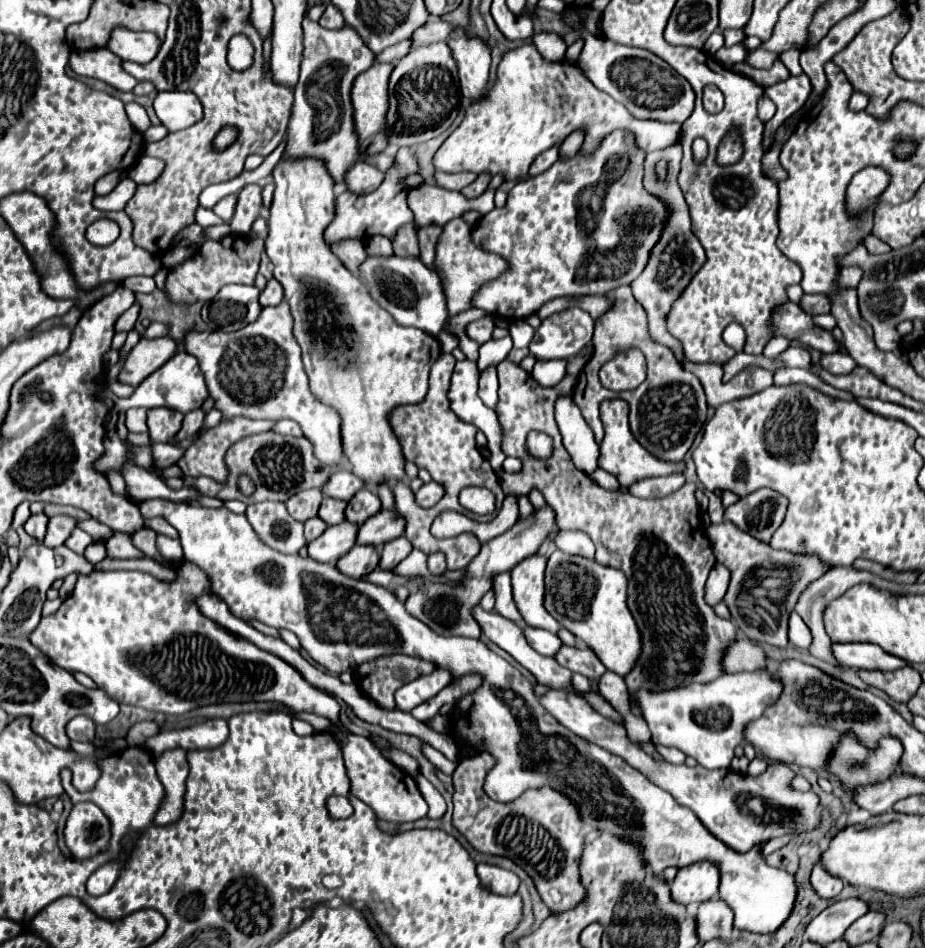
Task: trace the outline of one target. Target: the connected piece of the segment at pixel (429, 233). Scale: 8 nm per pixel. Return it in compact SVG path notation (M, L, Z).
M436 224L420 226L416 230L416 236L418 236L418 246L420 246L420 260L424 260L434 270L432 260L434 260L434 246L440 236L440 226L436 226Z

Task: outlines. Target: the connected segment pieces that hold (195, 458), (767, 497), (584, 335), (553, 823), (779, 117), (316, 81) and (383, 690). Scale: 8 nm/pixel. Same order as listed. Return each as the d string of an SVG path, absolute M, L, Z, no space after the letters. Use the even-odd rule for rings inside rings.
M236 418L236 420L230 420L228 424L220 422L216 428L210 428L210 430L204 430L198 440L186 450L186 454L176 462L184 476L190 476L190 478L198 478L198 476L210 476L214 480L224 480L228 470L226 470L226 464L224 464L224 452L234 444L238 442L240 438L246 438L250 434L260 434L262 430L270 430L274 422L270 420L242 420L242 418Z
M760 488L736 504L726 508L724 516L734 522L740 530L758 538L760 542L770 542L776 528L782 524L788 500L770 488Z
M578 306L556 312L542 320L530 342L530 352L536 360L568 360L592 342L592 322L592 316Z
M480 752L474 758L460 758L452 776L454 828L458 828L458 832L478 852L514 860L534 880L542 902L552 912L574 908L584 898L584 888L578 874L578 860L584 844L580 836L582 824L580 814L576 812L576 804L548 786L540 790L528 790L514 802L492 802L482 790L484 776L492 768L492 762L492 756L486 752Z
M802 72L800 76L790 76L788 80L772 86L772 88L766 88L764 90L776 104L778 112L776 116L766 122L766 138L764 138L764 150L768 150L772 146L772 132L776 132L776 128L788 118L792 116L794 112L798 112L804 102L808 100L810 92L812 92L812 84L810 84L810 78Z
M303 18L302 28L304 51L300 64L300 80L294 90L294 106L288 124L288 144L284 154L322 158L336 182L342 182L344 172L358 160L364 160L376 168L392 168L399 147L391 144L376 156L360 156L356 132L352 130L350 88L354 78L372 66L374 52L348 24L338 30L328 30L322 28L318 22Z
M394 654L362 664L356 670L354 678L366 696L378 700L382 708L390 708L390 704L394 704L392 696L396 688L416 680L422 674L430 674L432 670L434 666L426 660Z

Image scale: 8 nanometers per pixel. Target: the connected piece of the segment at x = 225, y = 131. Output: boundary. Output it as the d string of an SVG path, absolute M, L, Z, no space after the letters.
M224 126L224 128L220 130L220 134L216 134L216 136L214 136L212 146L214 146L216 150L224 150L224 148L228 148L228 146L236 140L236 136L238 136L236 132L238 132L238 130L236 130L234 126L228 126L228 128Z

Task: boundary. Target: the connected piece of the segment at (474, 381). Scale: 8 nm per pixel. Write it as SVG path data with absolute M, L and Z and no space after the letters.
M462 360L456 364L450 388L450 404L460 420L474 424L486 434L488 448L492 450L490 464L498 472L506 458L500 452L500 426L496 424L494 410L484 406L484 402L478 398L478 374L476 362Z

